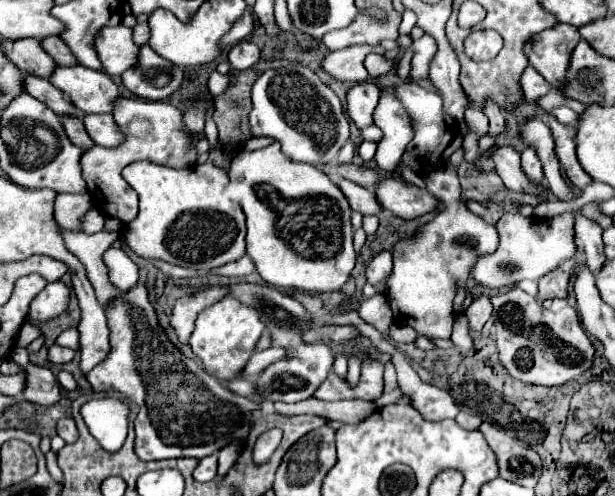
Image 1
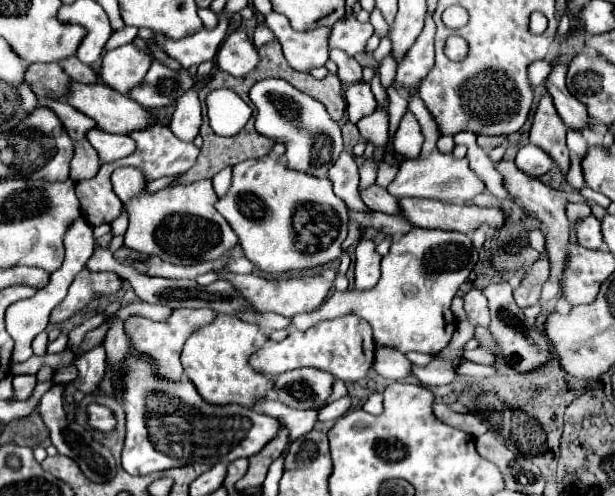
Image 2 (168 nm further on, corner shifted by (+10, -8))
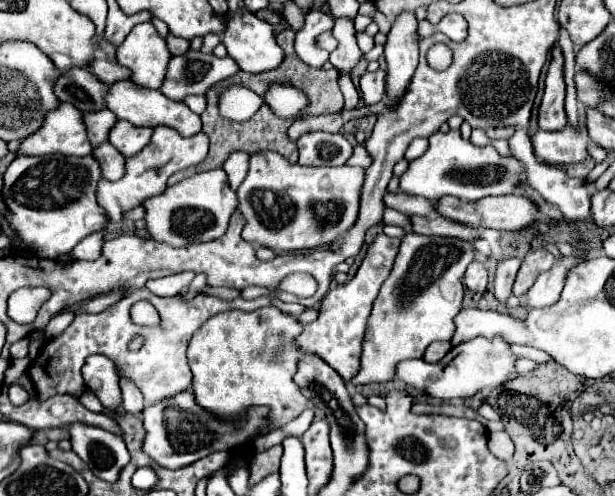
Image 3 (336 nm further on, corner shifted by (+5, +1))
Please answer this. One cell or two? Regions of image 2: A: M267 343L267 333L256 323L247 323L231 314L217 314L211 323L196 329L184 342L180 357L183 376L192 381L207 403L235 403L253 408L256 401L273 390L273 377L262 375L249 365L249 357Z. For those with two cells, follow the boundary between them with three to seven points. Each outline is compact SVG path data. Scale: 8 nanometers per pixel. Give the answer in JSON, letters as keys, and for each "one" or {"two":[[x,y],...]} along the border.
{"A":"one"}

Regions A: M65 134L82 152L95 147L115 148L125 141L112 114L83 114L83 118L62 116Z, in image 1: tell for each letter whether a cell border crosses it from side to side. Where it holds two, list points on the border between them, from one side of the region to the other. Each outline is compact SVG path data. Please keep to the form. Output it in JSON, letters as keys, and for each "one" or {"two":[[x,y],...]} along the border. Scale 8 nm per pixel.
{"A":{"two":[[81,118],[87,135],[96,146]]}}

